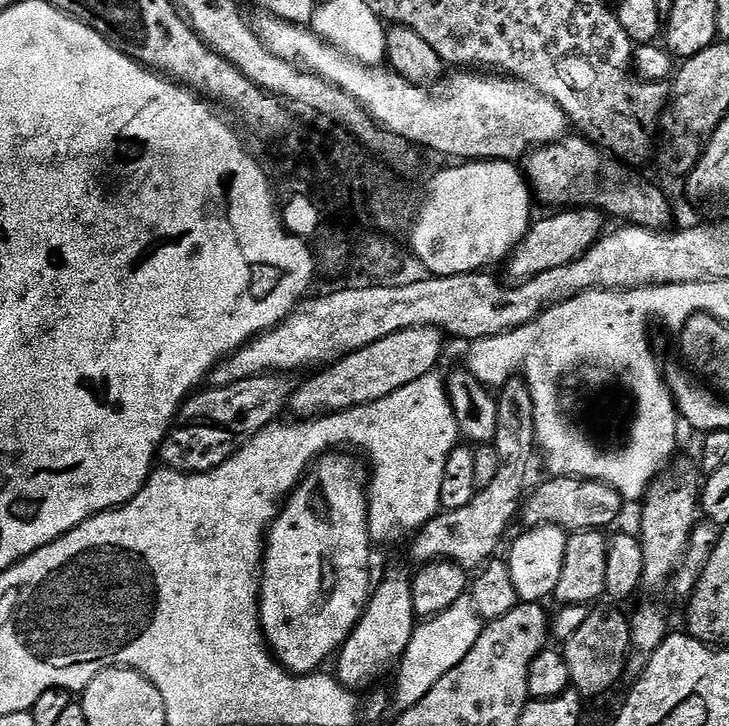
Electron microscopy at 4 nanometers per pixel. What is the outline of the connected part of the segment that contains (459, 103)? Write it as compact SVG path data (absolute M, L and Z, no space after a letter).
M285 23L284 27L284 41L278 45L278 51L280 53L280 57L283 60L291 60L292 63L300 65L301 68L316 73L317 76L321 76L323 80L328 80L331 84L338 86L343 92L346 94L350 94L350 98L354 98L354 102L358 102L368 113L369 116L372 117L373 120L376 121L377 124L380 125L381 128L384 128L387 132L392 132L396 136L400 136L403 140L408 141L409 144L413 146L419 146L421 149L429 148L432 152L437 152L440 156L456 156L457 161L467 162L469 160L510 160L513 162L519 161L520 159L527 157L528 153L532 151L534 148L540 148L544 144L553 144L555 140L563 139L565 134L569 131L570 121L565 114L565 112L554 103L550 98L546 98L540 91L536 88L530 87L528 84L521 84L519 82L515 82L510 78L496 78L500 80L494 80L493 75L484 74L488 76L474 76L473 71L470 70L460 70L457 76L449 75L447 79L443 81L439 86L433 87L429 90L427 87L421 86L419 84L415 84L414 82L410 82L405 76L400 76L396 72L393 72L391 67L388 66L373 66L370 64L363 64L362 62L358 62L357 60L351 60L346 54L342 54L339 52L337 48L332 48L328 45L328 43L320 36L317 36L315 32L309 30L307 27L301 26L299 24L289 24Z

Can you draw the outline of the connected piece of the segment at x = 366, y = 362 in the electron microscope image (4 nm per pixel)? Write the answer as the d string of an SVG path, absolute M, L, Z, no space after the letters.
M430 326L398 330L398 334L390 334L390 338L382 338L362 350L351 352L309 375L312 377L293 391L291 411L296 411L295 415L300 418L315 418L380 401L402 390L402 386L410 386L410 382L437 371L436 363L444 352L444 340L445 333Z

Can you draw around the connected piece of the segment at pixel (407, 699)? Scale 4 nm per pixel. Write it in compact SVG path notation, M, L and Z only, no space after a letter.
M468 598L460 599L445 612L417 623L404 656L398 661L400 673L396 676L395 707L397 704L397 709L403 710L422 702L422 698L434 690L438 678L446 678L446 674L450 674L450 670L454 670L454 666L458 666L458 662L470 654L474 642L478 642L481 627L480 615Z

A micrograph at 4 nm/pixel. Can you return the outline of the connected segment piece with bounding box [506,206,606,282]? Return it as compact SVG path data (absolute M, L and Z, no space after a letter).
M572 206L553 212L556 212L553 216L544 216L541 220L539 217L512 252L506 267L513 281L532 280L538 274L546 274L546 270L558 270L558 266L566 266L586 254L586 250L605 235L605 213L595 206Z

